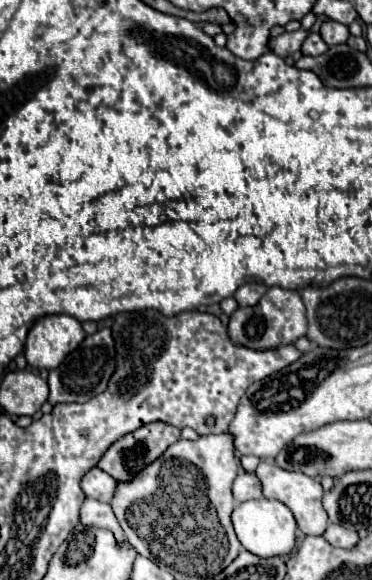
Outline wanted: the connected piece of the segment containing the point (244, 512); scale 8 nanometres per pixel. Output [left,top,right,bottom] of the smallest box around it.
[232,499,296,557]

